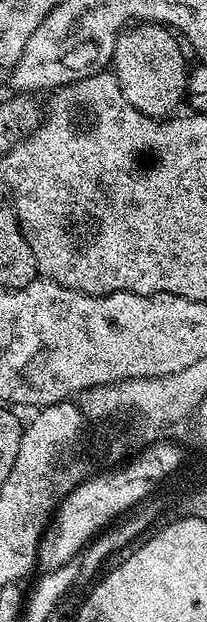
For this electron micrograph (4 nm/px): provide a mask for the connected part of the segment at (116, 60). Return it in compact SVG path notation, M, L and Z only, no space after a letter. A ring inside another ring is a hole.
M134 24L118 35L111 62L123 95L140 113L165 119L187 93L187 68L174 30L161 24Z

